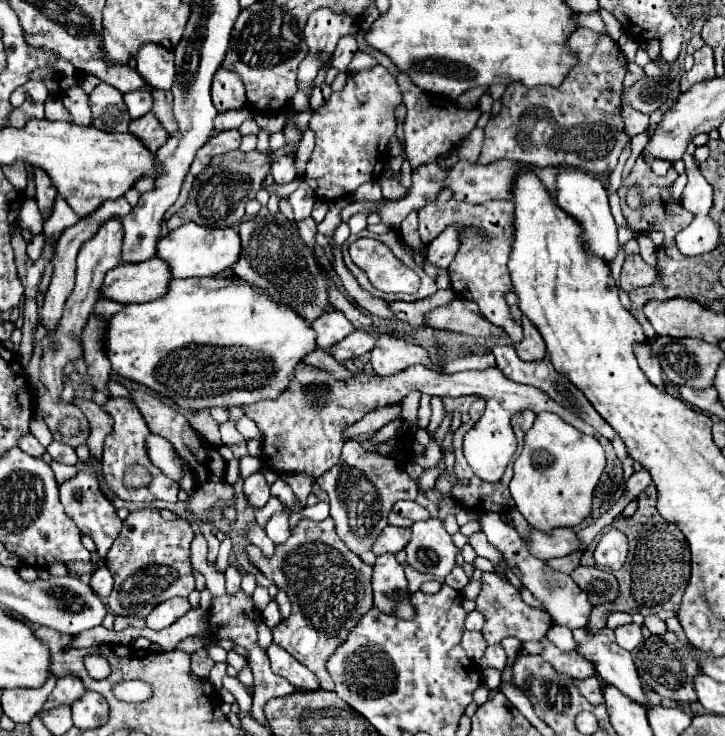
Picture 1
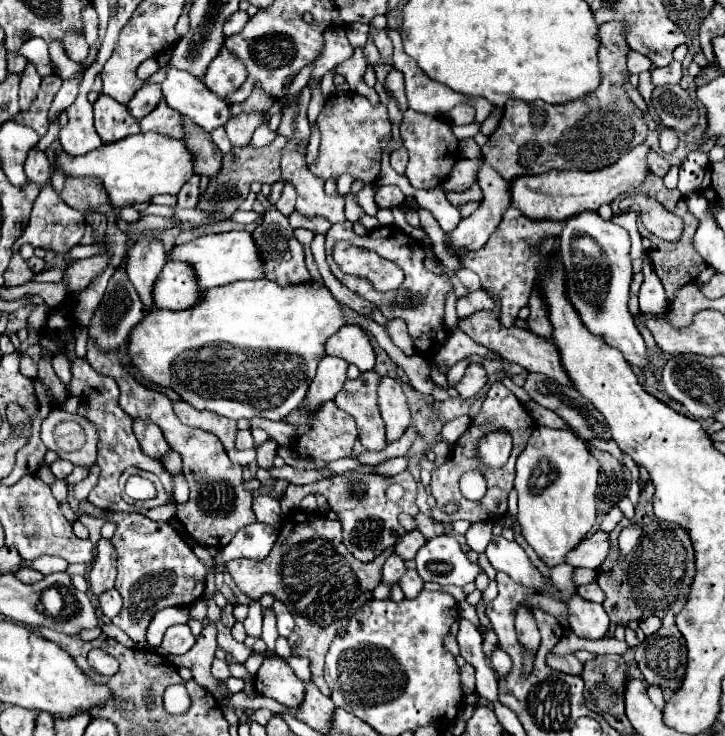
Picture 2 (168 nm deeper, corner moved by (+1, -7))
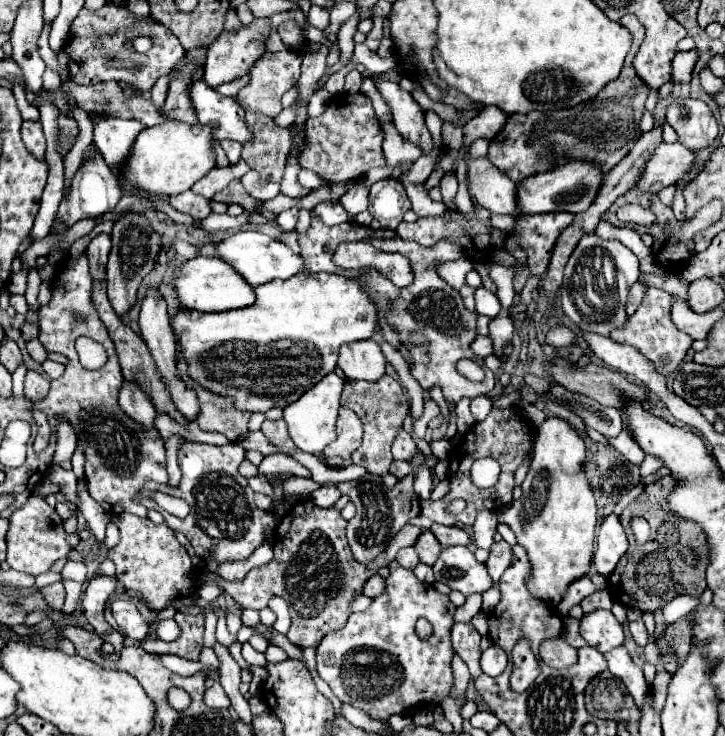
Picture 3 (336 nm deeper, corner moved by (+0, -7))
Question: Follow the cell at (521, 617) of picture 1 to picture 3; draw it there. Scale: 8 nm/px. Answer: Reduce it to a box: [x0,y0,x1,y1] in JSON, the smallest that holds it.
[510,638,540,692]

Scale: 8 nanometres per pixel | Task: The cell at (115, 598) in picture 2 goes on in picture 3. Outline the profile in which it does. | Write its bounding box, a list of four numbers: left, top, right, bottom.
[112,600,148,638]

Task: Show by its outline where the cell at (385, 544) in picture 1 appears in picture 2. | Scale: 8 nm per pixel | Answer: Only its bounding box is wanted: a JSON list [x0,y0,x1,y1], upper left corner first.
[395,530,425,560]

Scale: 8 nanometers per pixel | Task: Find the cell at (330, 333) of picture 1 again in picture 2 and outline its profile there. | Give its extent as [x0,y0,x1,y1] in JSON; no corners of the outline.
[327,326,375,372]

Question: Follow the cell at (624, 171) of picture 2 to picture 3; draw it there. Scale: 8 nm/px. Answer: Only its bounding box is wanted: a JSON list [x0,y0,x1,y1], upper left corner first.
[636,142,694,192]

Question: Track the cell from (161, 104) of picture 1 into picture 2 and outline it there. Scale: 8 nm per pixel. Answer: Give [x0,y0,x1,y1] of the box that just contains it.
[183,118,223,180]

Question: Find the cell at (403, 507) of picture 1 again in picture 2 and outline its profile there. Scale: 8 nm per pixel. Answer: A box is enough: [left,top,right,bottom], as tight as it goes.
[415,514,445,538]

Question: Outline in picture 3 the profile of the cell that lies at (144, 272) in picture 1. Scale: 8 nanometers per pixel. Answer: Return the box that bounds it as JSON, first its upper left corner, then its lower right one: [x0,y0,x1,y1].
[172,256,254,312]

